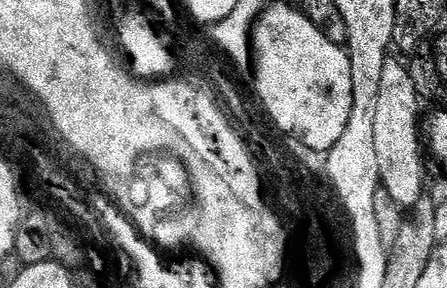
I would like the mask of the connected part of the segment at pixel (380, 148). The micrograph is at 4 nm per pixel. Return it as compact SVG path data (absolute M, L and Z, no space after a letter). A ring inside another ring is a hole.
M396 58L386 62L386 70L382 70L382 90L378 94L378 111L374 121L374 150L378 154L378 170L382 191L390 194L390 198L400 210L412 210L420 203L424 192L424 164L420 161L420 103L422 97L416 91L415 79L408 72L408 64L399 64Z

